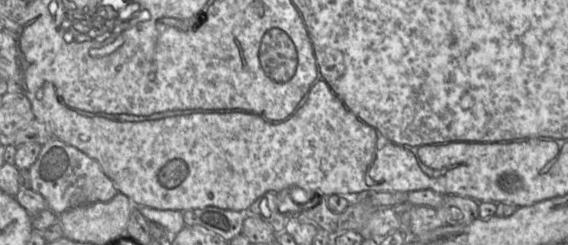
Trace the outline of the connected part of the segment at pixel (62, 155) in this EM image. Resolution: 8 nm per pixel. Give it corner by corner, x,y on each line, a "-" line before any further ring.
56,137
42,145
29,173
30,188
40,193
46,199
48,208
56,214
82,204
109,201
118,193
118,189
98,161

